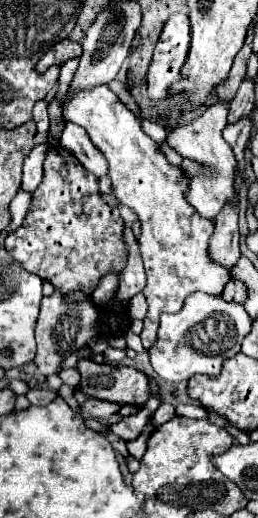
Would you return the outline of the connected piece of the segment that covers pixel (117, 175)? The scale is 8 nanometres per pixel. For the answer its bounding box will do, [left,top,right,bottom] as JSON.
[63,84,231,350]

